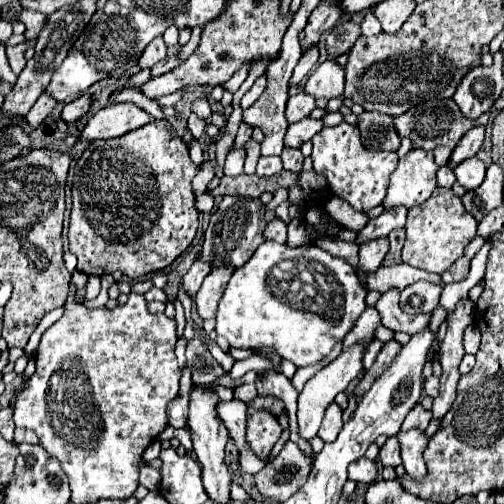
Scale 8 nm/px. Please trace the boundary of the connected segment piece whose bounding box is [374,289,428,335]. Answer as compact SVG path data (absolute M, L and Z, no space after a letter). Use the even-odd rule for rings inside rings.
M388 291L388 293L384 293L380 299L378 299L378 303L374 305L376 309L378 309L378 313L380 313L380 319L382 319L382 325L386 327L386 329L390 329L390 331L404 331L404 333L408 333L408 335L414 335L414 333L418 333L420 329L424 329L424 325L426 325L426 317L424 315L406 315L404 311L400 311L400 305L398 305L398 297L400 297L400 293L398 291Z

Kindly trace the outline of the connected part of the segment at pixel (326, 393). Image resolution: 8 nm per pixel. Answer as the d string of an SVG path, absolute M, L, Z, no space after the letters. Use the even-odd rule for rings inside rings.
M356 343L356 345L348 347L348 349L344 349L330 365L326 365L322 371L318 371L312 379L306 381L302 393L298 395L298 425L300 425L300 435L302 435L302 439L316 437L318 427L320 427L320 423L322 423L322 419L324 419L326 407L334 401L334 397L336 397L340 391L346 391L346 387L348 387L348 383L350 383L352 379L356 379L356 377L362 373L362 369L364 369L364 365L362 365L364 349L366 349L366 347L360 345L360 343Z

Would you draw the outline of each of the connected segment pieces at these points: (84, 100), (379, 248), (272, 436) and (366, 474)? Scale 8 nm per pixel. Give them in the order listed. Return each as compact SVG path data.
M80 95L78 99L74 99L74 101L70 101L70 103L64 105L62 119L64 119L66 123L74 123L74 121L78 121L82 115L88 113L90 105L92 105L92 97L90 97L90 95Z
M378 237L360 245L360 269L364 273L376 271L388 253L388 237Z
M258 411L248 419L248 443L252 445L254 453L260 459L268 459L272 453L274 443L280 439L282 429L278 425L278 419L266 411Z
M360 457L358 461L354 461L348 469L348 475L352 481L356 483L374 483L376 481L376 475L378 475L378 467L374 461L368 461L366 457Z

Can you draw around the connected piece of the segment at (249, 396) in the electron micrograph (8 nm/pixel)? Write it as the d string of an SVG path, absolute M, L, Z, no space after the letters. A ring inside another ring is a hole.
M242 384L234 389L234 398L249 403L258 395L255 384Z

